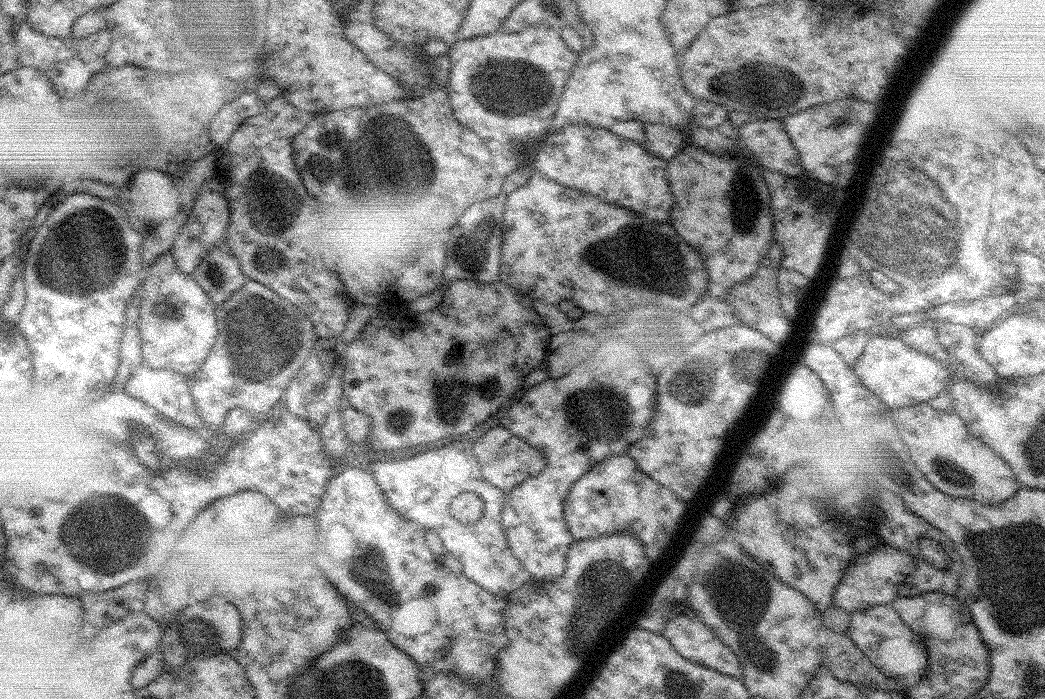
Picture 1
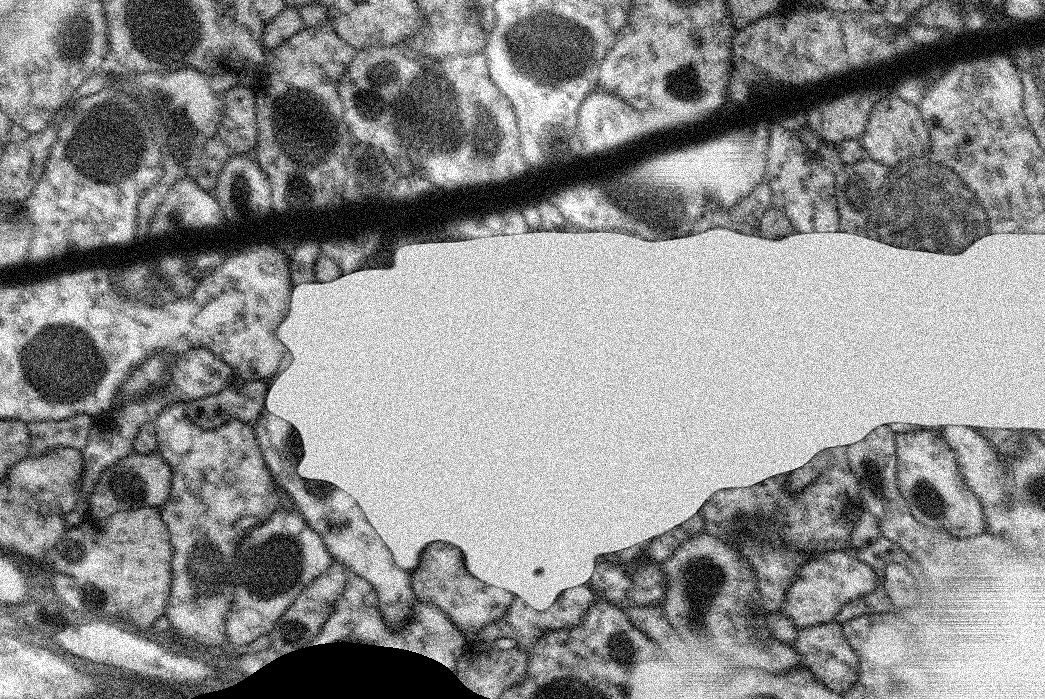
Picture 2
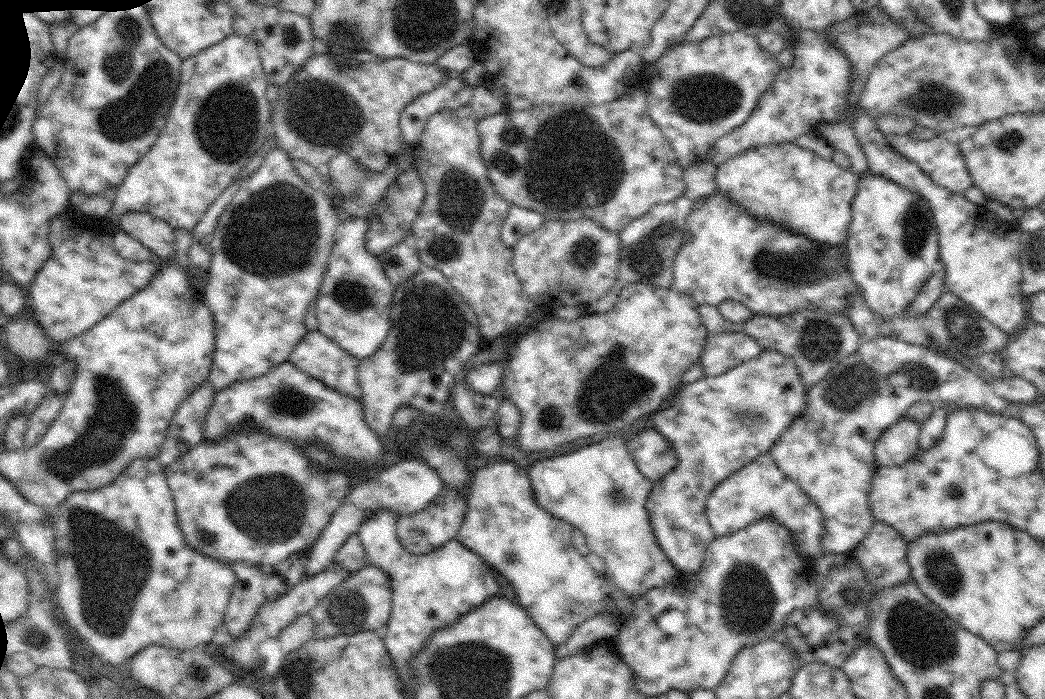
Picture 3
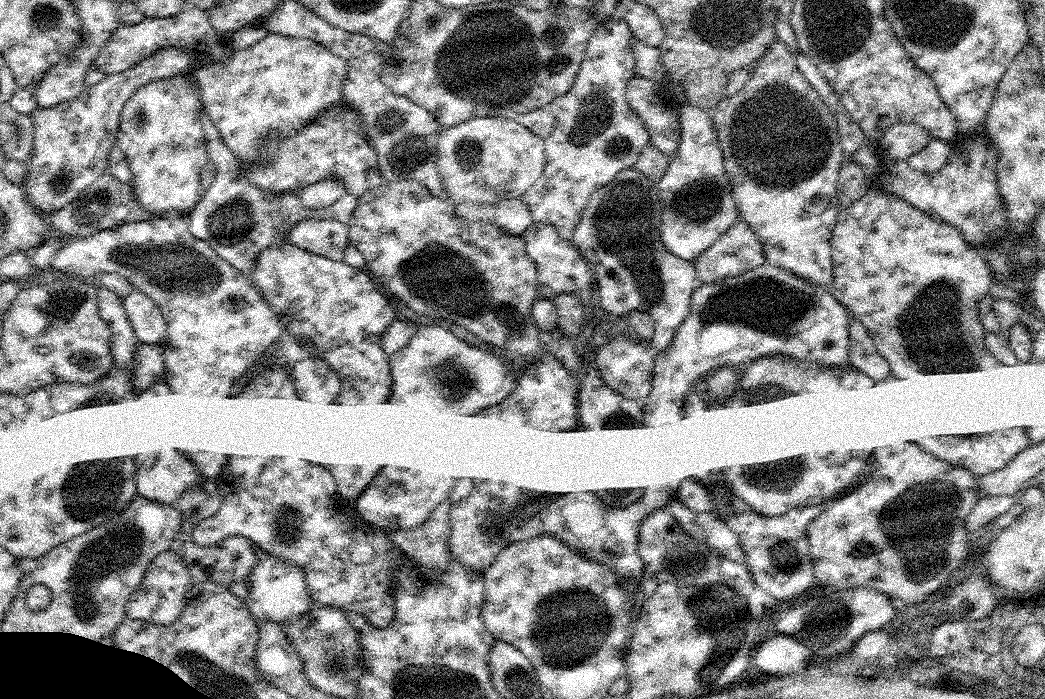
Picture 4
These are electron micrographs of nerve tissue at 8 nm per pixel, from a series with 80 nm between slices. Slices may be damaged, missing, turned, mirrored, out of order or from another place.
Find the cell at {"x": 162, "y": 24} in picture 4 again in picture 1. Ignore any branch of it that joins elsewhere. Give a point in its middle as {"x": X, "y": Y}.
{"x": 767, "y": 140}

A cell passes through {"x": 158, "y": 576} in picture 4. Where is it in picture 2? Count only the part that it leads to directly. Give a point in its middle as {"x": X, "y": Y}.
{"x": 652, "y": 621}

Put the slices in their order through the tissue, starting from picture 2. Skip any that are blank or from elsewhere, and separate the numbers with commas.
2, 1, 3, 4

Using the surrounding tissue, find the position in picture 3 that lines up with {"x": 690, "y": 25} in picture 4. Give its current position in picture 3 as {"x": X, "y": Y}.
{"x": 371, "y": 122}

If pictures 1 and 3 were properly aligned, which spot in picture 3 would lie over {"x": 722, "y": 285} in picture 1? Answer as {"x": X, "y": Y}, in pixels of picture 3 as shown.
{"x": 886, "y": 299}

